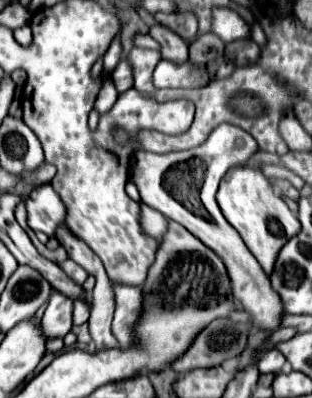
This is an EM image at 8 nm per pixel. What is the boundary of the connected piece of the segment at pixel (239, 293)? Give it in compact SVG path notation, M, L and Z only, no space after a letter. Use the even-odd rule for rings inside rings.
M221 123L209 133L207 141L201 143L199 147L177 153L165 153L165 155L147 153L147 151L135 153L131 157L131 181L137 185L143 203L155 207L171 221L183 225L203 245L213 249L223 259L227 273L231 277L233 297L239 299L239 303L247 309L249 317L253 319L253 325L277 329L277 315L283 313L281 301L277 299L277 293L269 287L267 273L251 255L239 233L227 223L215 201L217 187L223 175L227 173L227 169L237 163L249 161L249 157L257 149L259 147L255 139L247 131L229 123ZM173 189L177 193L173 193Z

